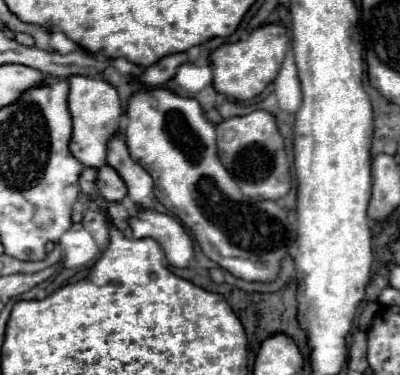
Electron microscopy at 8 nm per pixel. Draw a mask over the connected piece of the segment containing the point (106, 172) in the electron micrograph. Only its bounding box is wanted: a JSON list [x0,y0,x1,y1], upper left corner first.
[97,166,127,202]

